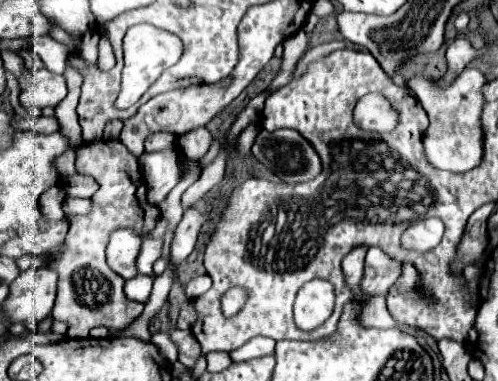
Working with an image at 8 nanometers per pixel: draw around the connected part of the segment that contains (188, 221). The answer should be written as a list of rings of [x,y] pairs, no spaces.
[[[199,207],[187,209],[183,213],[183,219],[175,229],[175,239],[171,243],[171,259],[173,261],[181,263],[193,251],[197,235],[199,235],[199,229],[203,227],[205,221],[207,221],[207,217],[201,217]]]

